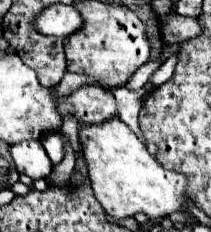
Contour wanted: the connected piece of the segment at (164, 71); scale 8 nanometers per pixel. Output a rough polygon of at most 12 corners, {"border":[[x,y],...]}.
{"border":[[174,53],[155,71],[145,85],[148,91],[172,77],[177,64]]}

